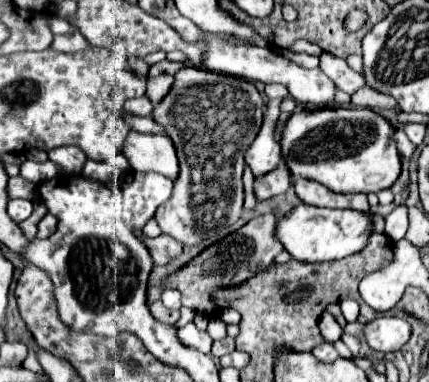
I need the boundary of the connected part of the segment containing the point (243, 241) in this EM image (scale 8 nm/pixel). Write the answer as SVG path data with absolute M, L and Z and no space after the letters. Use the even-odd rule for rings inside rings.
M263 214L247 222L241 230L237 230L229 238L223 238L217 246L209 246L189 266L169 276L165 280L165 286L177 288L183 294L183 306L195 312L213 314L219 310L211 302L213 290L221 286L235 286L237 282L245 282L245 278L251 278L257 270L263 270L265 266L269 266L281 250L283 250L283 244L277 240L277 218L275 214Z

